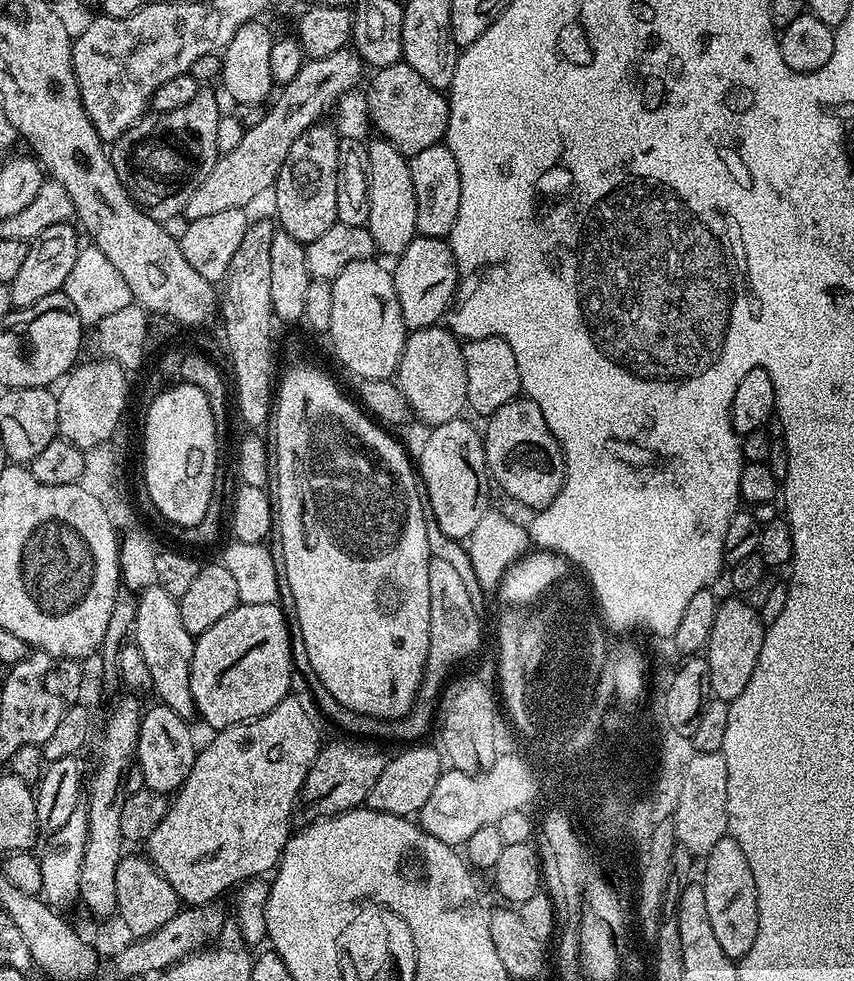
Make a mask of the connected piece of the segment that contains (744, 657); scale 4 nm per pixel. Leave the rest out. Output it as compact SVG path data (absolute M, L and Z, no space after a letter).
M732 598L721 603L714 618L714 630L710 630L706 659L708 661L708 686L711 695L717 700L731 702L746 690L754 666L758 666L758 654L762 654L765 623L760 619L757 609L748 605L747 599Z

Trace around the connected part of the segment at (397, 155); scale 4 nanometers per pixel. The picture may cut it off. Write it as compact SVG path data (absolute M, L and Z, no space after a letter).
M383 138L369 139L368 146L368 181L370 182L370 218L366 225L368 233L374 238L377 253L385 252L389 258L401 256L410 246L412 239L417 236L416 219L418 210L414 202L414 182L410 182L410 166L408 165L409 157L403 156L402 153L390 141Z

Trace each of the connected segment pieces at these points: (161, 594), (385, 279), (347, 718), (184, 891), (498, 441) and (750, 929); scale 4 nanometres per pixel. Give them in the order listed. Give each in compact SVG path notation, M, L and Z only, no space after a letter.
M151 583L137 595L135 626L132 631L136 643L149 669L153 693L176 714L184 719L195 715L193 694L190 692L190 662L193 660L195 637L189 634L181 620L177 597L167 594L156 583Z
M373 258L350 262L332 281L334 307L327 335L332 336L337 358L360 380L392 380L410 335L404 326L402 306L398 306L392 272L378 261Z
M273 534L266 541L270 550L270 558L274 558L274 570L278 574L278 603L282 614L286 618L286 626L290 634L290 646L292 647L292 662L297 673L303 673L307 684L307 691L316 699L316 704L341 728L341 733L352 738L371 738L380 740L408 740L404 742L420 742L425 739L428 731L433 731L438 720L438 701L441 692L444 691L450 677L453 675L452 667L468 660L480 648L484 640L484 632L480 629L482 616L474 612L473 603L465 591L456 570L444 559L431 557L428 562L430 574L430 646L424 663L424 677L420 683L420 689L416 692L416 700L409 710L399 720L375 720L372 716L363 716L338 702L326 686L311 670L310 662L306 658L306 642L302 642L302 626L298 622L298 606L294 606L294 593L290 590L290 581L286 578L286 557L282 555L282 538L279 534Z
M289 694L265 716L219 729L213 735L216 737L197 751L184 787L175 793L176 801L167 805L165 817L146 841L148 859L174 886L185 905L211 905L227 888L255 881L279 865L293 831L292 816L294 820L304 779L322 747L320 728L302 701L299 695Z
M517 398L506 402L506 406L498 406L498 410L494 410L491 416L487 417L485 424L488 425L483 425L482 428L484 453L495 487L497 484L510 499L517 500L524 508L539 510L550 506L554 498L558 498L564 485L564 455L550 426L546 426L546 418L542 418L542 410L538 410L533 400Z
M727 835L703 857L702 864L702 883L706 894L706 910L710 913L710 927L718 938L718 946L726 950L730 959L739 962L750 946L754 946L754 938L758 934L758 890L754 886L754 874L750 874L750 862L746 862L742 846L738 846L738 842Z

